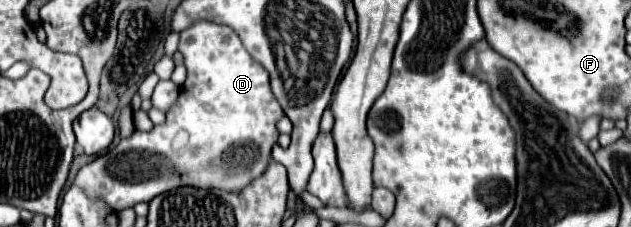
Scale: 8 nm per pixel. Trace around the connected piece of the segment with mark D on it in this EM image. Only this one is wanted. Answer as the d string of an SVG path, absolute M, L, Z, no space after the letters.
M197 21L181 31L179 51L185 59L187 79L181 85L175 105L167 111L167 121L163 125L155 125L147 133L135 131L133 137L121 139L117 147L81 167L75 177L75 185L79 185L89 197L99 197L117 211L141 201L149 203L153 197L181 185L239 193L245 185L249 185L249 181L257 179L271 161L271 147L279 137L277 121L283 117L283 109L273 97L269 73L245 51L239 35L227 25Z

